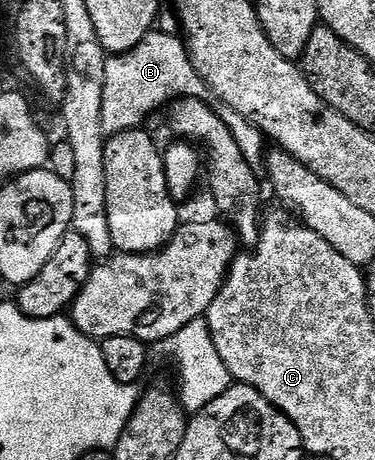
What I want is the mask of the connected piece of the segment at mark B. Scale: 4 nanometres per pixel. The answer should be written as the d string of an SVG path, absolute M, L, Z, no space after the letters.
M158 29L127 53L108 58L102 103L102 127L106 134L124 133L140 128L145 117L168 103L183 98L206 100L210 89L191 61L184 40L177 35L163 34Z

